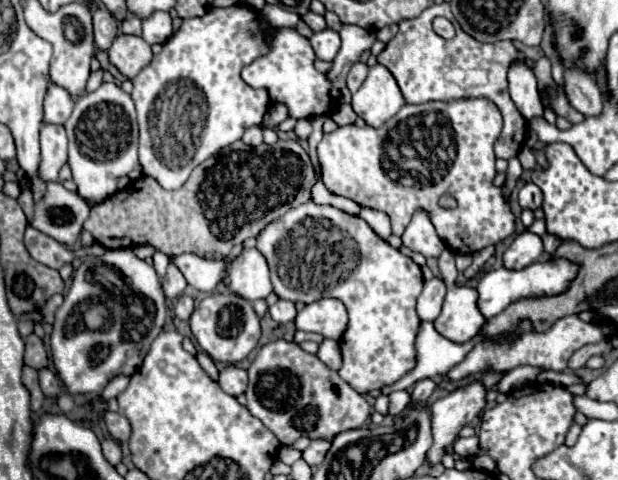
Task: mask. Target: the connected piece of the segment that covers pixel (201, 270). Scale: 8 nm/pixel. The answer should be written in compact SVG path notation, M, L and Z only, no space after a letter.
M236 245L230 251L230 255L220 259L220 261L206 259L206 257L200 257L200 255L194 255L194 253L178 255L178 257L174 257L174 263L182 271L182 275L186 277L190 287L194 287L198 291L204 291L204 293L212 293L222 283L230 263L234 261L234 257L240 251L242 251L242 245Z

